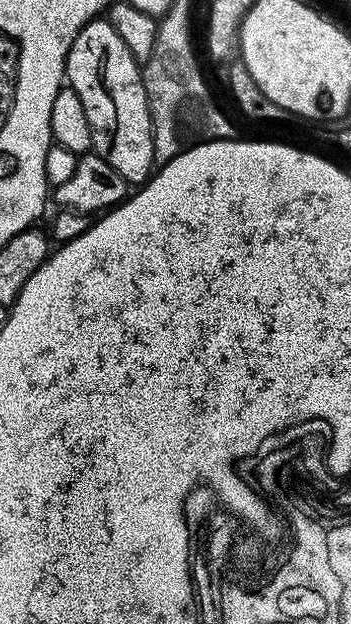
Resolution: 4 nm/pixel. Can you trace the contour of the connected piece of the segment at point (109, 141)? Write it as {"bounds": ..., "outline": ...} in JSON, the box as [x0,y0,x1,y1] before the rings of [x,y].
{"bounds":[65,18,156,186],"outline":[[[96,18],[89,21],[81,31],[77,34],[77,38],[73,42],[73,46],[67,55],[67,71],[65,80],[69,87],[77,94],[77,98],[81,98],[82,104],[85,106],[85,115],[89,117],[89,130],[93,134],[93,142],[91,143],[94,155],[105,158],[105,162],[109,162],[109,166],[113,166],[113,170],[117,170],[117,174],[121,174],[121,178],[127,180],[128,185],[142,186],[151,179],[153,169],[156,167],[155,155],[153,154],[153,133],[151,133],[151,111],[147,105],[147,95],[145,94],[145,86],[143,85],[143,73],[141,71],[140,61],[133,58],[133,54],[129,54],[129,46],[125,46],[125,42],[121,42],[121,34],[117,34],[117,30],[111,25],[110,19]]]}

